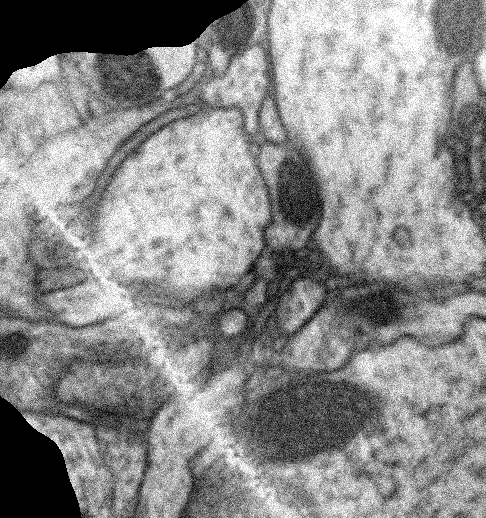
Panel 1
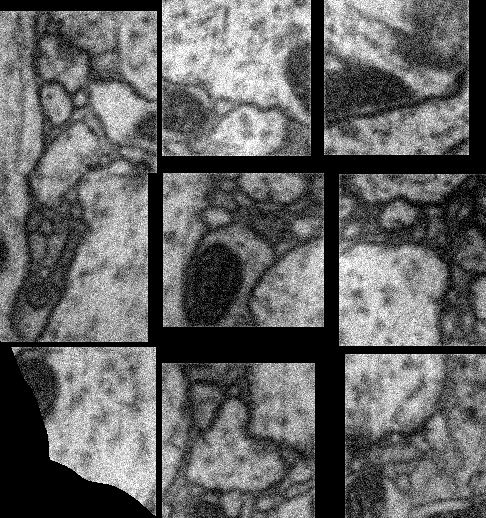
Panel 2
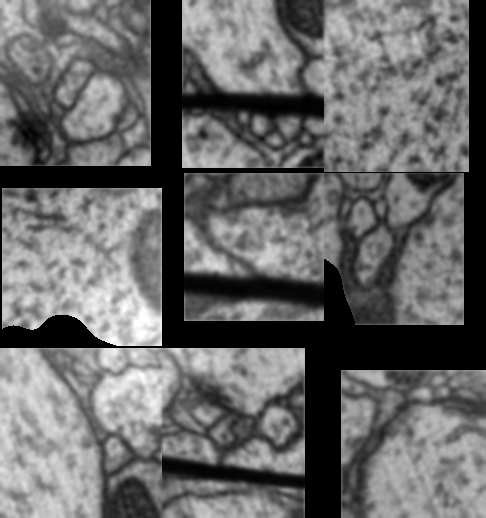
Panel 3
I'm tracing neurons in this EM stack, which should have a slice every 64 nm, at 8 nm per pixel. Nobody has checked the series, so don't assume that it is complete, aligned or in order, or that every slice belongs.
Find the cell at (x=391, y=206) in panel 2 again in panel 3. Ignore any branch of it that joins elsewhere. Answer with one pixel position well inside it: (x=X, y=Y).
(x=276, y=425)

